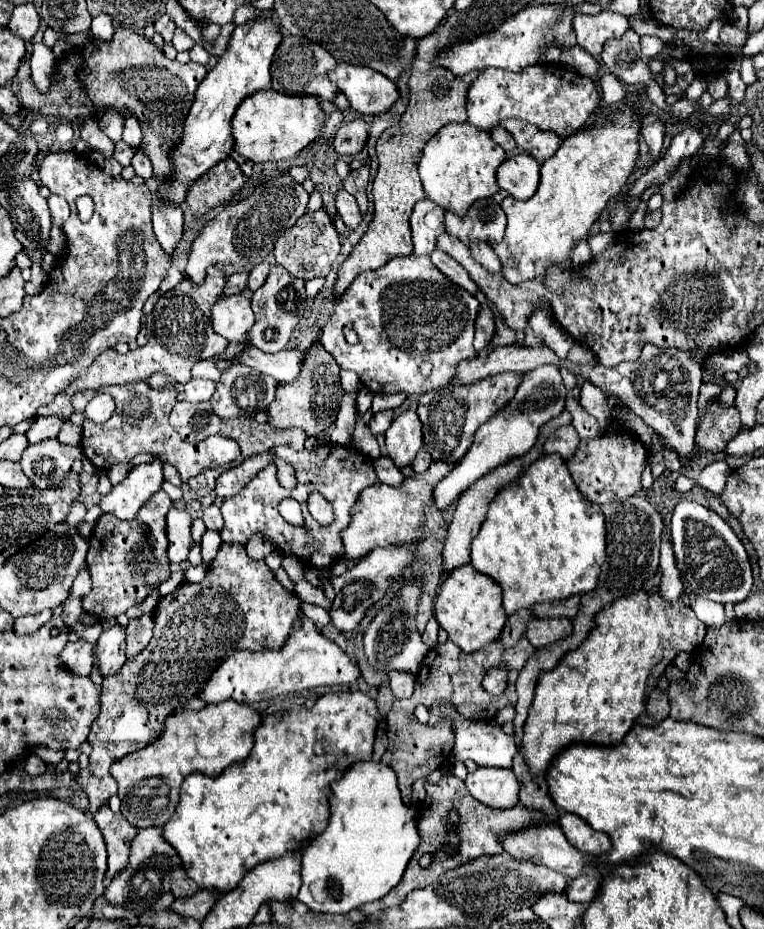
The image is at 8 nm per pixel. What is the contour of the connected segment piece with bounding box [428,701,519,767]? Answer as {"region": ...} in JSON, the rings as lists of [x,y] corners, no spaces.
{"region":[[[436,701],[430,707],[430,721],[428,725],[436,725],[440,719],[448,719],[452,723],[452,733],[454,733],[454,751],[452,757],[454,761],[466,761],[472,759],[474,763],[482,767],[512,767],[513,759],[519,752],[514,735],[506,735],[496,721],[472,721],[466,719],[456,711],[452,703],[446,701]]]}

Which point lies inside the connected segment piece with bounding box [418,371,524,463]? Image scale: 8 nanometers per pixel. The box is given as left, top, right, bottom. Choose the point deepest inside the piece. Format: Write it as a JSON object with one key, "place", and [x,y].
{"place":[450,418]}

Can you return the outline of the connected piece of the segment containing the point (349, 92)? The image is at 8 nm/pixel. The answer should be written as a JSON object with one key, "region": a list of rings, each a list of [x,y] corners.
{"region":[[[338,63],[328,77],[348,97],[350,107],[360,115],[382,115],[390,111],[400,97],[396,83],[374,69]]]}

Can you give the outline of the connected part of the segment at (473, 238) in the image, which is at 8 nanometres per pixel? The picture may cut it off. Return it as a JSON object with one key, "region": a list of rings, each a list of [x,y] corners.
{"region":[[[478,199],[464,217],[446,211],[446,233],[470,243],[500,243],[506,231],[506,213],[494,199]]]}

